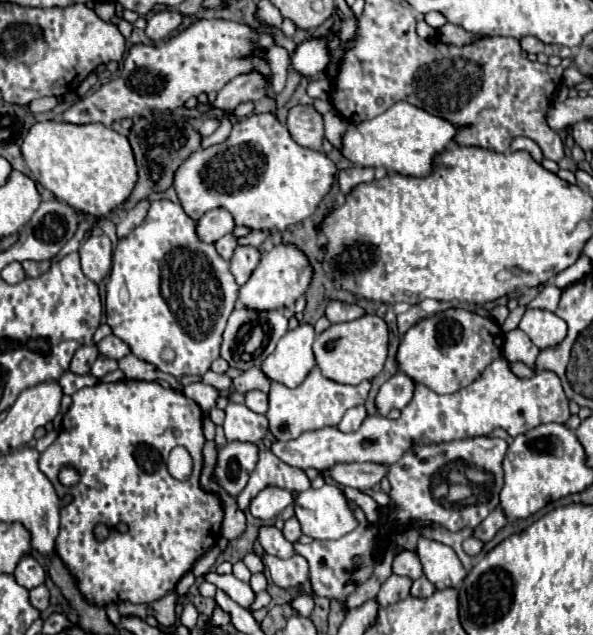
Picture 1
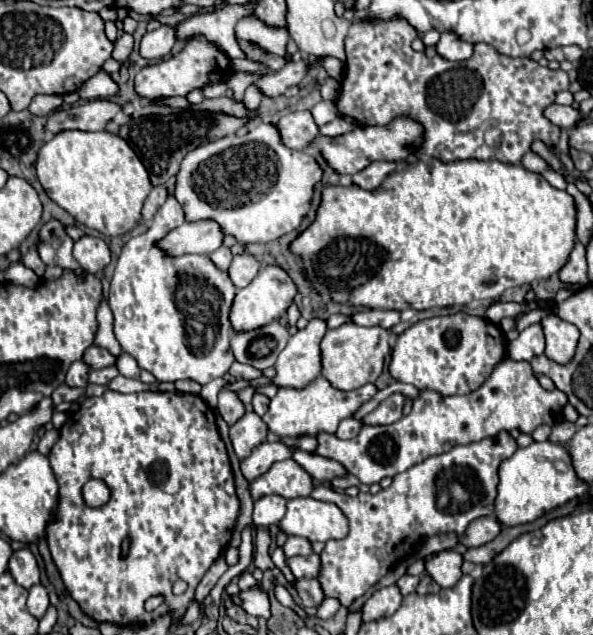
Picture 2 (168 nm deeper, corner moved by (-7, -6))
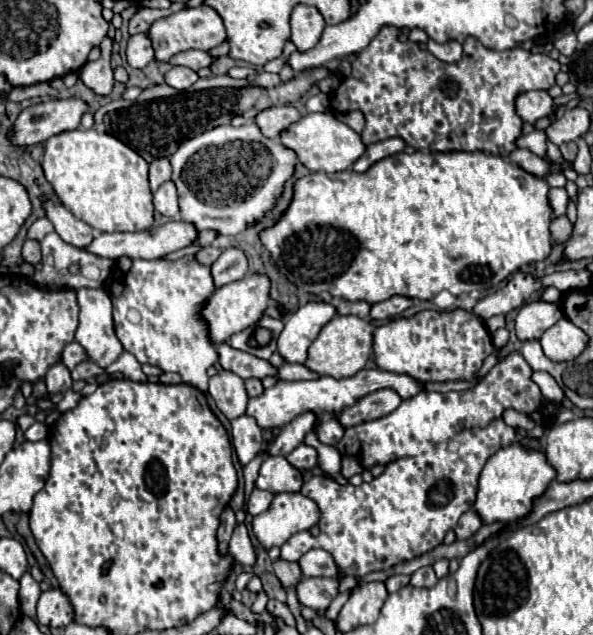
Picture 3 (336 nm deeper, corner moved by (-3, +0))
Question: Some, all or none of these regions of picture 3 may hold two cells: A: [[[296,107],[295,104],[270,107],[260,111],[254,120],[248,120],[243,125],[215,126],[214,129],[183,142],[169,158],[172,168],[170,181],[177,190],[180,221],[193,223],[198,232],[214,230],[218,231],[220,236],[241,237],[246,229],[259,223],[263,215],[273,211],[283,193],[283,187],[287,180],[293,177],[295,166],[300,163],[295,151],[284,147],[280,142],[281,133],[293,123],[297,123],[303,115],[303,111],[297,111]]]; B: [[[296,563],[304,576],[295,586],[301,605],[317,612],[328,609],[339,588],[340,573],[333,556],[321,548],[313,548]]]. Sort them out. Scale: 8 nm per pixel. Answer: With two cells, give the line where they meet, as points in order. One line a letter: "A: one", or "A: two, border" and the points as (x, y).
A: two, border (254, 120), (264, 134), (269, 138), (277, 138), (279, 140)
B: two, border (304, 577), (319, 575), (338, 578)

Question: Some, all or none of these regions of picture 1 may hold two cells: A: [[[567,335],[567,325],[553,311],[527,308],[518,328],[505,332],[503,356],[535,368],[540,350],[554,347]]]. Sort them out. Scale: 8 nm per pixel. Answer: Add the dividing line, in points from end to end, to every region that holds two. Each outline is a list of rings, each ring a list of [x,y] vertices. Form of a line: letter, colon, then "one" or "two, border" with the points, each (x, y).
A: two, border (516, 328), (519, 328), (541, 349)

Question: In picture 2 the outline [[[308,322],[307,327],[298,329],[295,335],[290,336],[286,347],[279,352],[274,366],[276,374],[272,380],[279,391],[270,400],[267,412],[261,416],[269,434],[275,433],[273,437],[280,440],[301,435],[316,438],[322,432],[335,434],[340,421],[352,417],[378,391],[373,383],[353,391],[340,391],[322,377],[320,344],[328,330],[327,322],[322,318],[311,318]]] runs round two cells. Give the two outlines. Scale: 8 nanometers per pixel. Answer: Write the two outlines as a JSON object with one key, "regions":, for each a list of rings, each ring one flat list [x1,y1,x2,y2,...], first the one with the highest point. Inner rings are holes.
{"regions":[[[311,318,308,322,307,327,298,329,295,335,290,336,286,347,283,348,283,351,280,351,277,356,274,366,276,374,272,380,272,383,277,385,277,387,294,387,295,389,301,389,309,385,309,383,320,374,320,344,328,330,327,322,322,318]],[[319,374,309,385,301,389,278,387,278,390,261,419,267,424,269,434,275,433,273,437,283,440,284,437,296,438,301,435,316,438,316,435,322,432,335,434,340,421,352,417,363,403,376,395,378,387,373,383,367,383,353,391,340,391]]]}

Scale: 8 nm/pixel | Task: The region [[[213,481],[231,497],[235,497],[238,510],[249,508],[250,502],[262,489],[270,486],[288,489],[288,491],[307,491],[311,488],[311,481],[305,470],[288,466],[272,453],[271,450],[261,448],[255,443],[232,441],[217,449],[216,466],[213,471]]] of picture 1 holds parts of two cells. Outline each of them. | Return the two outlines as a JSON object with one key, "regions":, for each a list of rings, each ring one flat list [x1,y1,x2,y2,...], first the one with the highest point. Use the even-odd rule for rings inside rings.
{"regions":[[[232,441,217,449,213,481,231,497,238,497,247,487,250,475,259,458,260,445]],[[261,448,256,466,250,475,247,487,235,498,238,510,249,508,250,502,262,489,270,486,288,489,288,491,307,491,311,488,311,481,305,470,288,466,272,453,271,450]]]}

